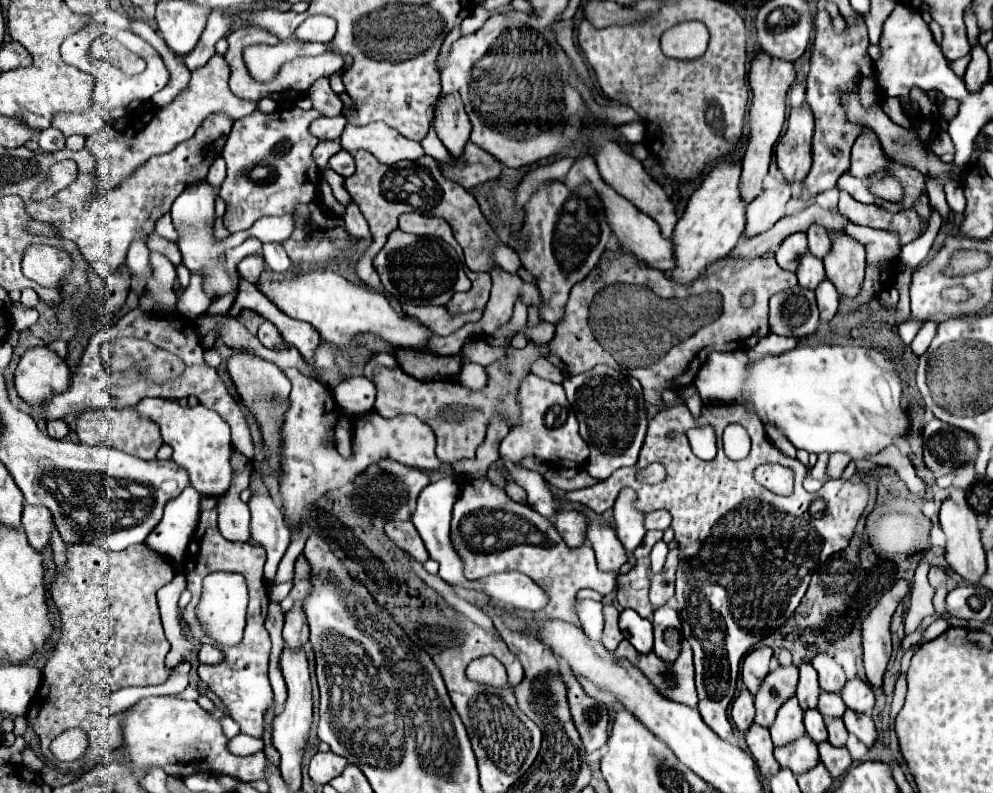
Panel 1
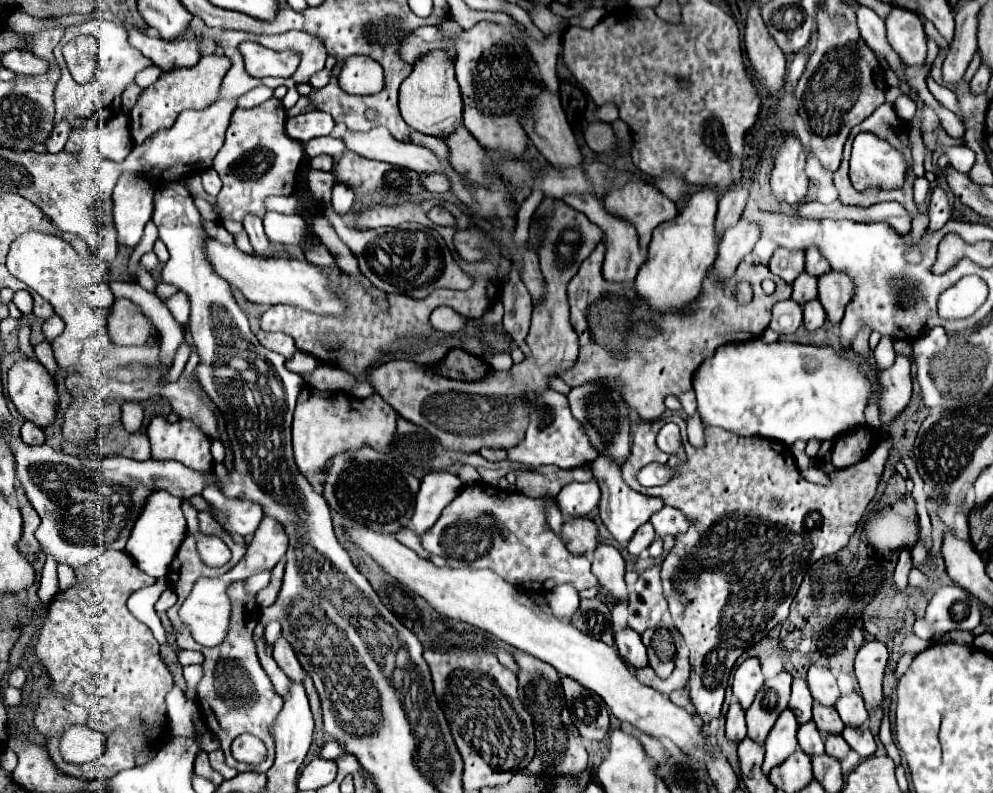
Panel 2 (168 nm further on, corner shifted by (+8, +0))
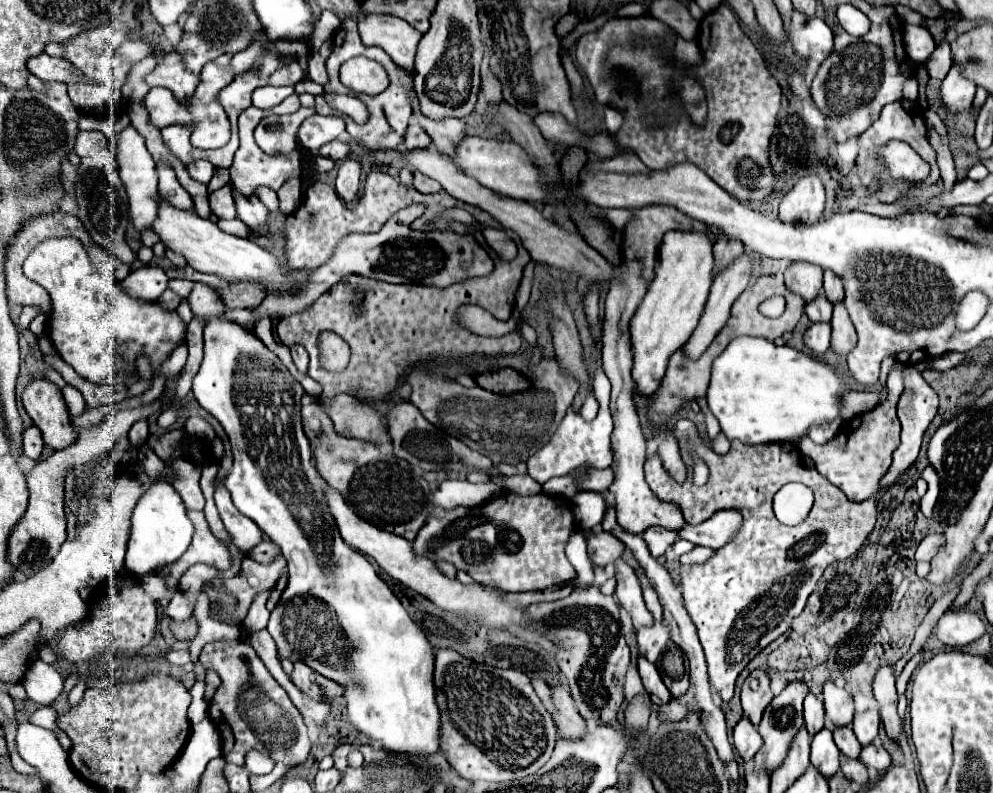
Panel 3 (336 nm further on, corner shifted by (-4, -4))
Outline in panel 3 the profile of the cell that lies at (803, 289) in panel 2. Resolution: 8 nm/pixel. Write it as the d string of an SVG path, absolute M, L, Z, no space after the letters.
M820 293L816 299L808 301L806 315L808 315L808 319L812 323L816 323L816 321L830 321L830 317L832 317L832 303Z

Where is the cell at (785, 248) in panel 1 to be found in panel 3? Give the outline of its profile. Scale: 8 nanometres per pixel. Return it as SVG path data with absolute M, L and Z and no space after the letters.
M798 261L784 271L784 281L792 293L798 293L804 301L812 301L822 291L822 269Z

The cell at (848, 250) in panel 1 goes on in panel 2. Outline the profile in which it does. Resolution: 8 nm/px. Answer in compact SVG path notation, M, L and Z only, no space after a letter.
M830 271L818 279L818 301L826 311L826 319L838 325L844 315L846 303L852 299L852 281L844 273Z

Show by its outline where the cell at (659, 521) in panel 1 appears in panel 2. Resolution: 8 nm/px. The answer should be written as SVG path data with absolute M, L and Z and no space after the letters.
M664 507L660 513L652 515L650 523L654 525L654 529L660 537L664 537L664 535L676 537L680 533L686 533L692 521L688 521L688 517L682 511L674 509L674 507Z

